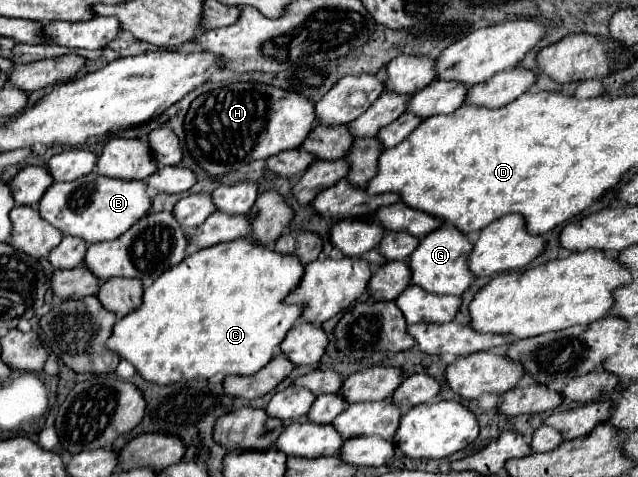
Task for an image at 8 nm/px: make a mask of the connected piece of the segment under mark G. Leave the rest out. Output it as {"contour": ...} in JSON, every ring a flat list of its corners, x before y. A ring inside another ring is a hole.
{"contour":[[452,225,438,227,420,239,414,253,408,257,412,271,412,285,422,287,426,293,434,295,462,295,474,281,472,273,466,267,466,255,472,251,472,243,464,233,458,233]]}

